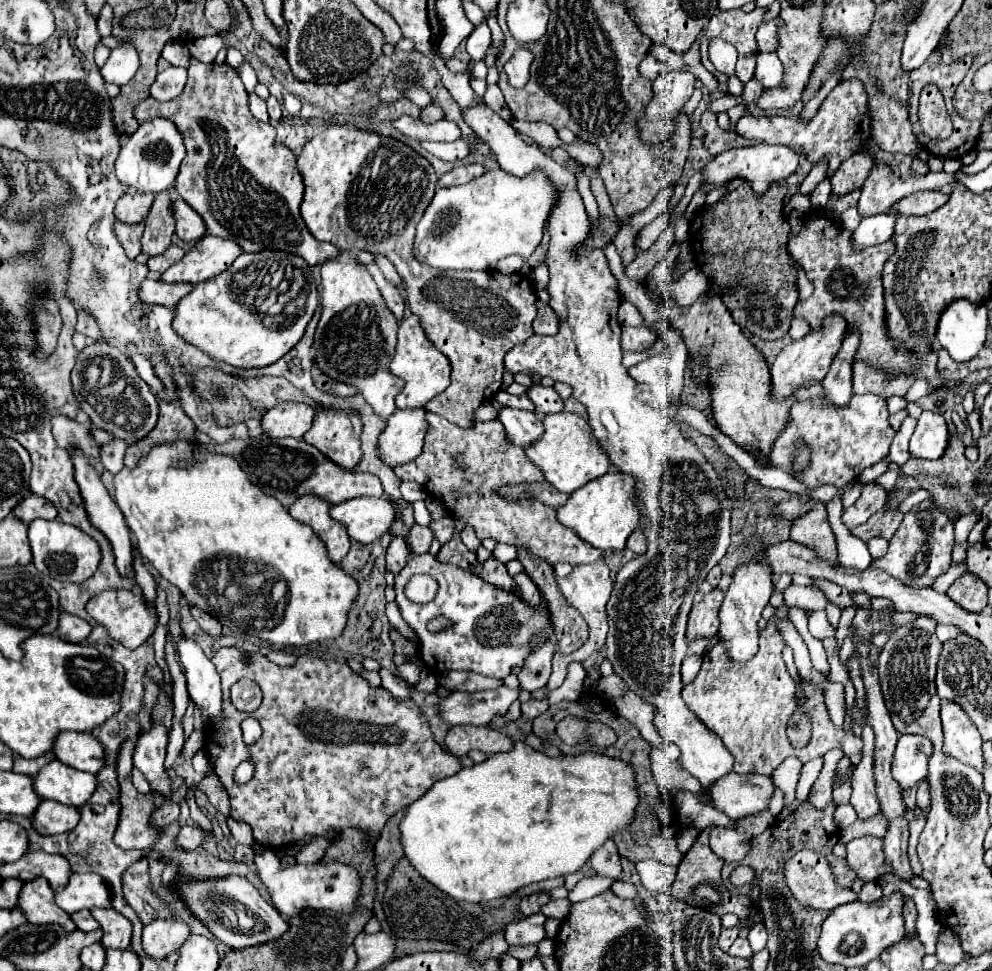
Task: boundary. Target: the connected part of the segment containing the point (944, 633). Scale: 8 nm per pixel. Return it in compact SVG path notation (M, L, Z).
M940 624L940 628L936 628L936 634L940 636L942 642L946 642L946 640L952 640L952 638L958 638L960 634L964 634L964 630L960 630L956 626L950 626L950 624L946 624L946 626Z

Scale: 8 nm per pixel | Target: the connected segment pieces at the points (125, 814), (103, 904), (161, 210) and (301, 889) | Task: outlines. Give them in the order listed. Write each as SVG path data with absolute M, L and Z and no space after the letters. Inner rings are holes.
M128 740L120 746L122 750L118 752L118 762L116 762L116 774L118 774L118 784L120 784L120 820L118 820L118 828L114 834L114 844L118 844L122 850L132 850L132 848L150 848L156 840L160 830L152 828L148 824L148 816L154 812L156 804L154 804L154 796L152 794L140 794L134 786L132 786L132 748L134 744L130 744Z
M72 874L68 884L56 892L56 904L72 914L84 908L110 908L110 892L100 876L90 874Z
M160 192L154 198L152 210L146 218L146 228L142 234L142 254L158 256L164 254L170 246L170 238L174 234L174 220L172 212L168 212L168 192Z
M262 850L254 856L254 864L258 868L258 874L262 882L268 886L272 894L272 902L276 908L286 914L288 918L296 916L300 908L336 908L344 912L352 900L356 900L356 888L360 884L358 872L352 872L352 868L344 868L344 864L294 864L288 868L280 868L280 858L272 850Z

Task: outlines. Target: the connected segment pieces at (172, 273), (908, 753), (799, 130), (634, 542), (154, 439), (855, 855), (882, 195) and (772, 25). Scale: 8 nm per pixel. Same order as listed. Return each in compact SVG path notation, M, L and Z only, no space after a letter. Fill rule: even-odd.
M206 234L194 244L194 248L180 262L172 264L160 276L160 280L168 284L176 284L176 282L198 284L228 270L230 264L240 254L242 254L240 246L232 244L230 240L220 240L216 236Z
M900 736L892 760L892 778L902 792L914 788L926 778L928 758L932 754L932 742L922 736Z
M850 78L842 80L836 90L828 94L824 100L824 106L820 106L818 116L812 118L812 124L800 124L796 118L786 116L748 116L748 110L738 120L736 130L744 138L762 140L766 144L782 144L798 152L800 156L806 156L810 164L820 164L826 160L827 178L831 178L838 164L842 160L862 152L866 142L870 140L870 110L868 110L868 94L864 90L862 80Z
M638 530L628 538L626 542L626 548L632 550L634 554L644 554L644 548L646 548L646 540L644 540L644 534L640 534Z
M158 398L158 404L160 404L160 412L158 412L158 422L156 422L154 430L140 442L128 446L126 456L124 456L124 466L132 468L132 464L136 464L136 460L140 456L148 454L148 448L152 448L156 444L172 444L176 440L194 440L196 426L184 414L184 410L162 398Z
M860 836L846 844L848 848L848 866L858 874L858 878L866 882L878 880L882 874L890 874L892 866L884 860L882 852L882 838L874 836Z
M874 158L874 166L866 178L866 184L862 186L858 212L860 216L874 216L878 212L886 212L892 204L902 200L904 196L910 196L918 190L934 190L944 184L954 183L954 174L938 172L938 174L926 174L916 178L896 178L892 168L884 160Z
M780 20L766 22L766 24L762 24L758 28L758 46L760 46L760 52L776 50L776 24L780 24Z

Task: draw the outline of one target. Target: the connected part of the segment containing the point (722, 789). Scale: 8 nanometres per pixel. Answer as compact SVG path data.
M730 772L706 788L710 804L728 818L738 820L764 810L774 792L770 776Z

